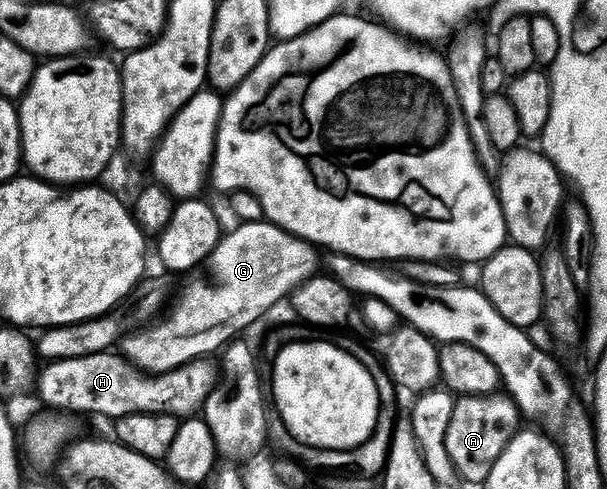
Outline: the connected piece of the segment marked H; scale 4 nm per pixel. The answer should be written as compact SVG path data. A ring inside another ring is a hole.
M120 353L58 359L45 367L48 368L38 375L40 399L48 406L45 408L73 416L105 415L111 421L125 419L127 415L195 416L203 412L204 403L218 382L217 364L215 367L208 359L197 359L165 375L139 371Z

